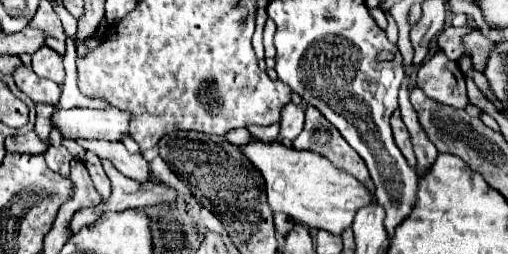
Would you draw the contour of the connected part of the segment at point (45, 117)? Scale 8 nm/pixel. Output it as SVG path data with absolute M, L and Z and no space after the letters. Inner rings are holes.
M37 105L37 123L35 123L35 133L39 139L47 139L51 133L51 113L55 109L49 105Z

